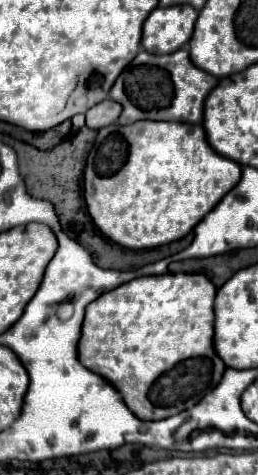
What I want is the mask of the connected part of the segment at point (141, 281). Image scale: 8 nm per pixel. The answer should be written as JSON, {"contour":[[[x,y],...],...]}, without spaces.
{"contour":[[[200,273],[132,279],[86,307],[78,359],[120,391],[138,419],[172,417],[196,405],[200,395],[218,385],[226,369],[212,345],[214,297],[216,287]]]}

